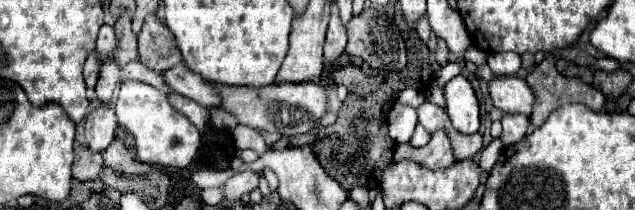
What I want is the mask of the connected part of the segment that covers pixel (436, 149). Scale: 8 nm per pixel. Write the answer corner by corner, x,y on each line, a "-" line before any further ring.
434,132
432,134
432,140
424,146
424,148
414,148
410,144
400,144
394,152
394,158
396,162
402,162
402,160
412,160
428,170
446,170
450,168
456,158
452,154
452,148
450,148
450,140
444,132

